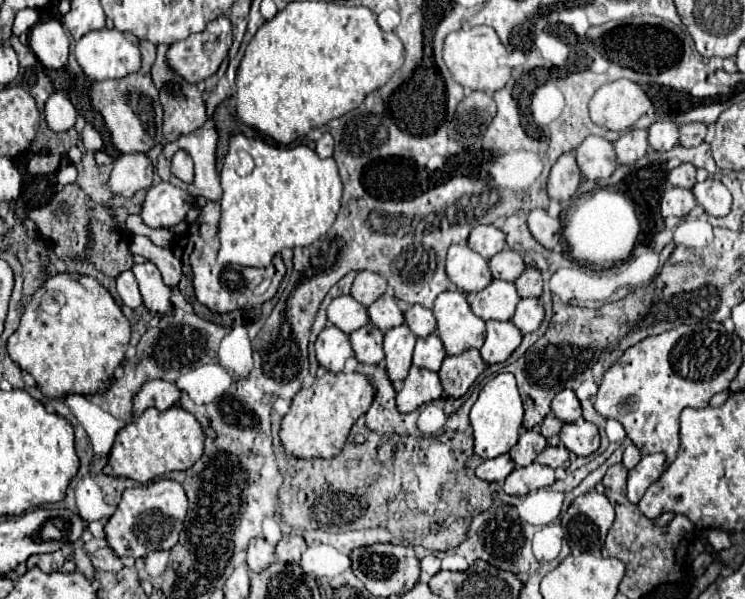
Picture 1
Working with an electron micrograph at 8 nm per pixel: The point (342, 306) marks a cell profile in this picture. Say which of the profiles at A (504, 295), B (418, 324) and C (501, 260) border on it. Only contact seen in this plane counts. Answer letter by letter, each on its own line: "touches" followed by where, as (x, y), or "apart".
A: apart
B: apart
C: apart

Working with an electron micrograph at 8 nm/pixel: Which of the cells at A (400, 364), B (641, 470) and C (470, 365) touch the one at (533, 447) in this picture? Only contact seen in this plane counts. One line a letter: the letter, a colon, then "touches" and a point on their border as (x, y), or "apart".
A: apart
B: apart
C: apart

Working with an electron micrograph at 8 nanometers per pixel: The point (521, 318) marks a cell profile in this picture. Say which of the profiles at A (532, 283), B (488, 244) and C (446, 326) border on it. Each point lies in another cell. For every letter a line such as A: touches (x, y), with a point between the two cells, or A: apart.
A: touches (529, 297)
B: apart
C: apart

